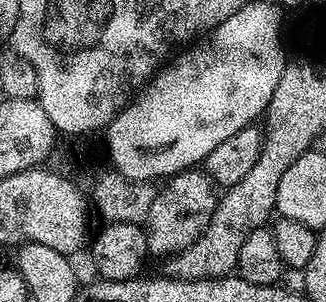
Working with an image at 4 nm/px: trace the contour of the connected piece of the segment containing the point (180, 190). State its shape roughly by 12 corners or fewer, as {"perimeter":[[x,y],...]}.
{"perimeter":[[198,168],[166,178],[145,222],[170,259],[209,227],[217,189]]}

